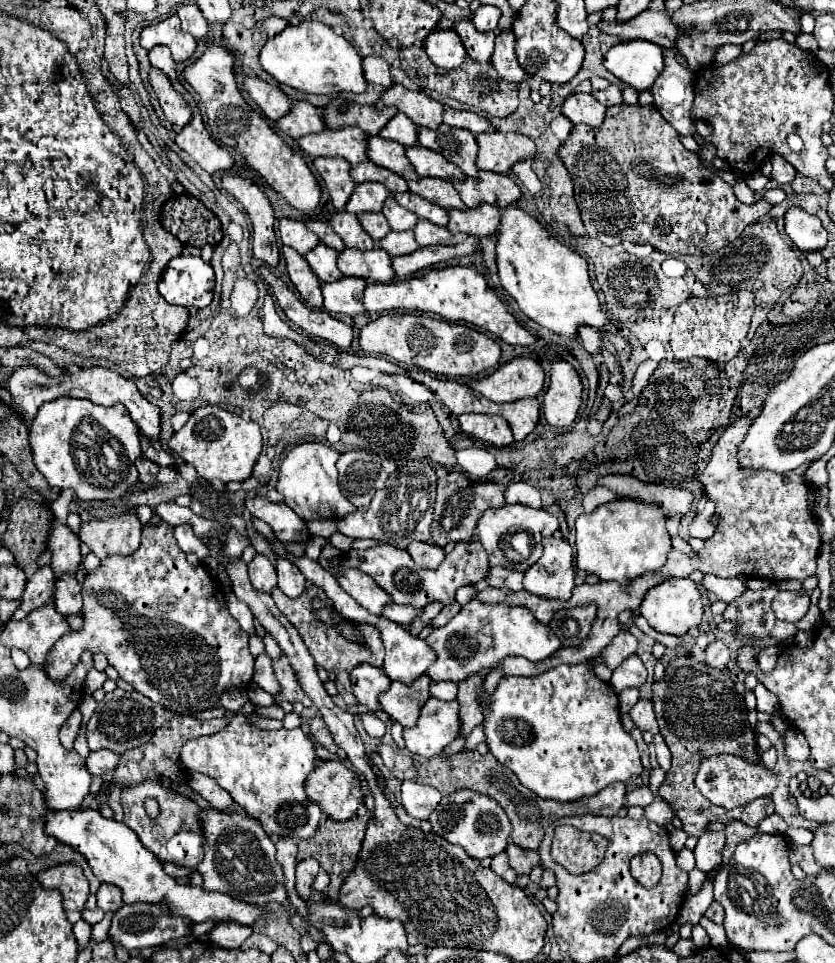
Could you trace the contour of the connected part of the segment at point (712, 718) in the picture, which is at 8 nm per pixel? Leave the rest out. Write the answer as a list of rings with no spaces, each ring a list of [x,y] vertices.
[[[679,657],[671,661],[665,669],[665,677],[653,683],[653,705],[657,723],[661,727],[661,735],[671,749],[673,765],[665,775],[665,781],[659,789],[659,795],[671,805],[675,815],[683,823],[683,831],[687,835],[699,837],[709,829],[711,823],[727,823],[731,819],[739,819],[749,827],[757,827],[757,823],[771,815],[771,801],[751,801],[741,809],[721,809],[709,803],[699,789],[695,787],[695,775],[699,763],[711,755],[719,753],[737,753],[749,757],[753,761],[759,759],[755,753],[755,735],[747,723],[747,707],[743,701],[743,679],[745,673],[737,667],[733,659],[727,669],[713,669],[695,657]]]

